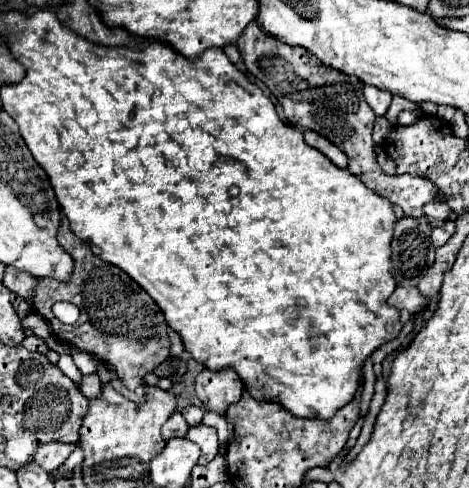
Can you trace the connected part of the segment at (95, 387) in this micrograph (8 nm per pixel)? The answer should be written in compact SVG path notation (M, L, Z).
M97 374L93 376L83 376L81 378L81 384L79 384L79 390L85 398L97 398L101 394L101 382L97 378Z

